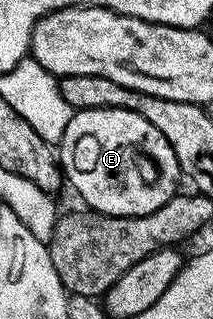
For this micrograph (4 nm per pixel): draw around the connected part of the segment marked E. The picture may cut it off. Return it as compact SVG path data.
M99 107L86 109L73 114L70 125L66 125L66 133L58 140L58 158L65 180L89 203L93 212L102 215L145 215L154 213L172 196L177 194L176 178L181 178L182 172L174 157L174 149L170 149L170 141L133 111L117 107Z

